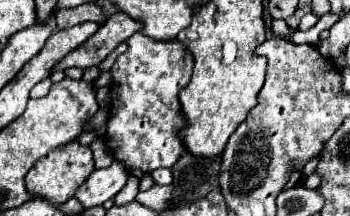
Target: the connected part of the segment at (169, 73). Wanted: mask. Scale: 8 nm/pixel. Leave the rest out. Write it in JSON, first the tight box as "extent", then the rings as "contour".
{"extent":[104,32,192,174],"contour":[[[136,32],[128,38],[128,50],[118,56],[110,72],[110,118],[104,142],[112,156],[128,170],[138,168],[146,174],[160,166],[174,166],[184,152],[184,144],[178,138],[178,130],[184,126],[178,92],[192,78],[192,62],[186,48],[178,40],[154,42]]]}

